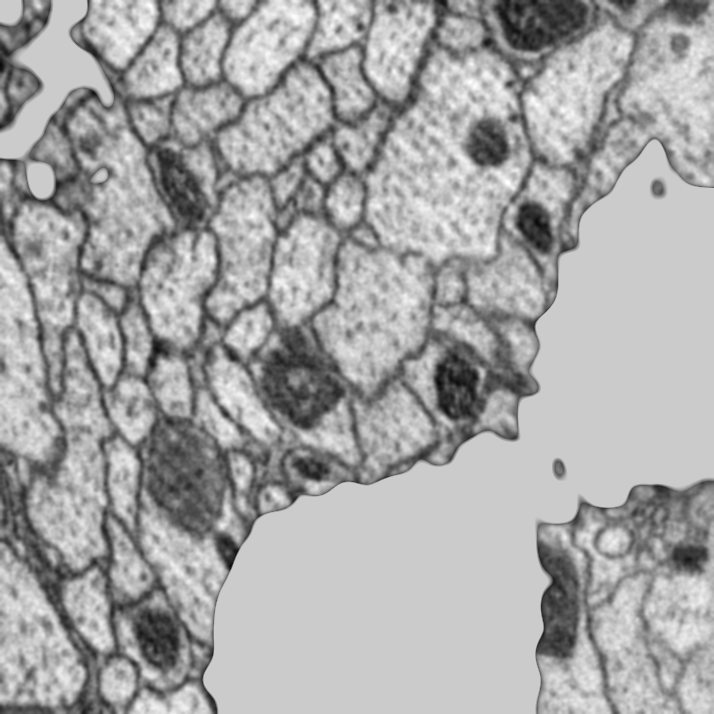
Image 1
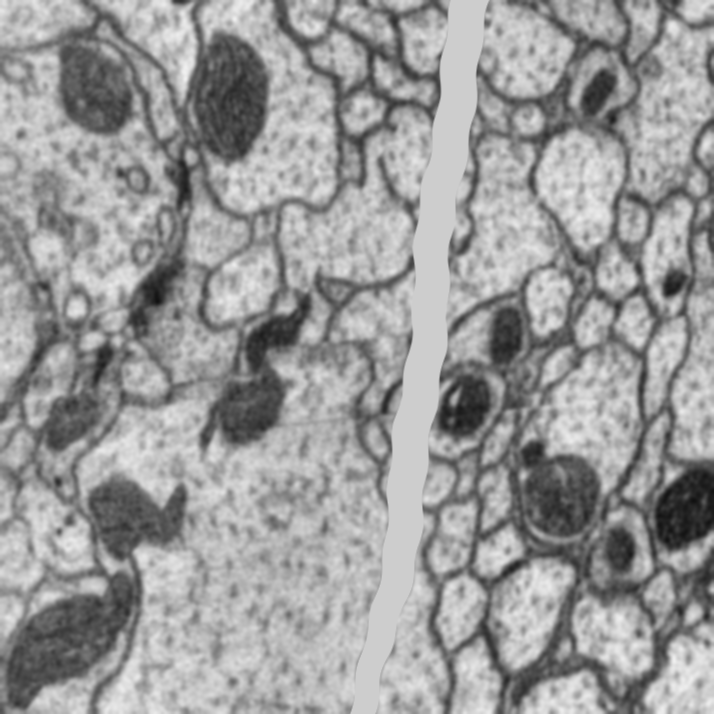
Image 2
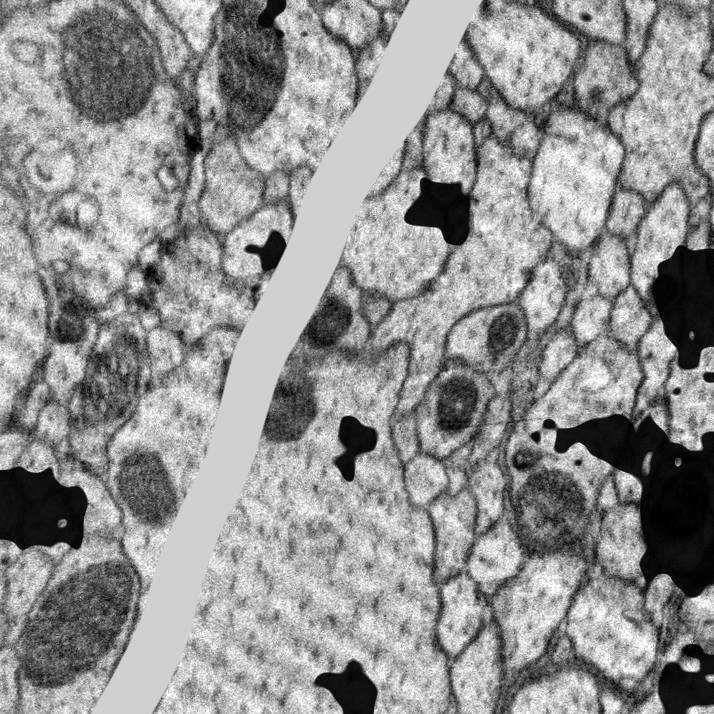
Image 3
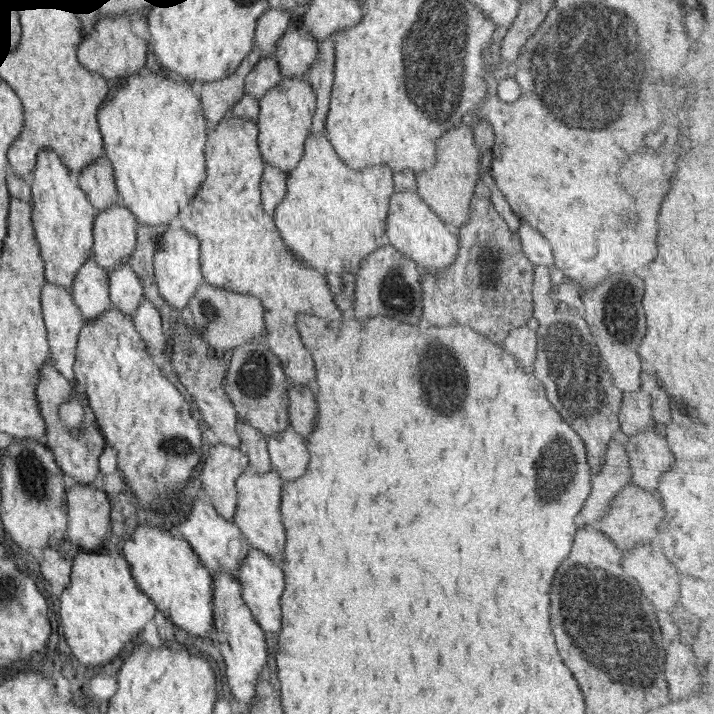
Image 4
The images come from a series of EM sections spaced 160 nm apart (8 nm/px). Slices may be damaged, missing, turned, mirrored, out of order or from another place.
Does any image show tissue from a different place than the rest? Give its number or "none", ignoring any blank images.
none

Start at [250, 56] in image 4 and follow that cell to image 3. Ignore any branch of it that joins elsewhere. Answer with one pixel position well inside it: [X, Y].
[505, 120]

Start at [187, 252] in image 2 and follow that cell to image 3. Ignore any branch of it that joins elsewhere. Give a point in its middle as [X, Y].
[233, 192]

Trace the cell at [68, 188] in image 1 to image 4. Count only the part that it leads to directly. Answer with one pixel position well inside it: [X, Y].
[58, 98]

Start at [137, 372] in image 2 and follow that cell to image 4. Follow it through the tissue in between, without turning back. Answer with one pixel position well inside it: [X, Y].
[520, 342]

